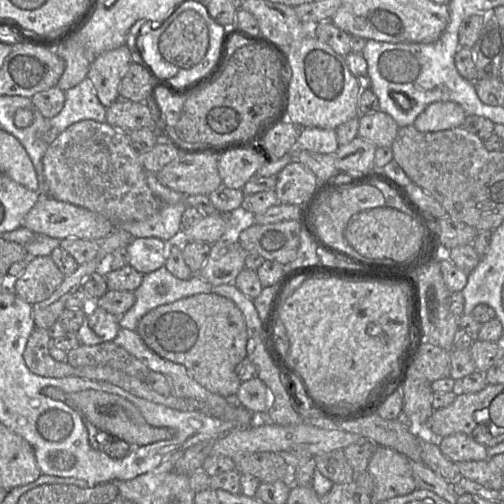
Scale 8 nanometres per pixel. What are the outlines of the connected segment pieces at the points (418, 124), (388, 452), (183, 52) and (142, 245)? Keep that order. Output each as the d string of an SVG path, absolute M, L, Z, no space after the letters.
M434 102L416 117L413 126L420 132L438 132L462 126L466 117L464 109L455 102Z
M376 447L367 471L374 480L371 495L374 503L403 496L417 489L410 461L390 448Z
M194 10L180 13L158 39L162 57L178 68L189 69L199 63L209 46L209 29Z
M133 237L126 246L129 264L142 274L165 264L168 242L157 237Z

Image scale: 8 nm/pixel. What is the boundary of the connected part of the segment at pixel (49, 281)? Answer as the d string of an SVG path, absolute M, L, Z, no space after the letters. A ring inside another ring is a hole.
M50 255L30 257L26 268L14 279L13 289L22 300L33 305L49 298L64 277Z

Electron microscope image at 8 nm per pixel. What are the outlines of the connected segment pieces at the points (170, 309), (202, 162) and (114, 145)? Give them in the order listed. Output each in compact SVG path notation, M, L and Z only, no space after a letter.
M213 292L200 293L193 296L188 296L179 299L177 301L174 301L172 303L158 306L152 309L151 311L149 311L138 322L136 331L142 338L143 342L157 355L173 363L183 365L188 370L188 372L192 375L195 381L198 382L202 387L204 387L211 393L217 394L222 397L235 395L237 393L241 381L238 379L238 377L235 374L235 367L238 365L240 361L246 358L247 330L246 330L246 323L243 314L232 300L224 296L215 294Z
M179 153L156 173L156 177L164 186L184 195L208 195L222 184L218 158L214 154Z
M87 119L73 123L50 143L42 162L50 197L97 212L112 223L145 220L162 206L161 200L147 184L146 170L140 162L139 152L131 145L127 133L107 122Z

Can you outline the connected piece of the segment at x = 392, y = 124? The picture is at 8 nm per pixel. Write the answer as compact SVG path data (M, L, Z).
M381 111L359 116L358 137L373 143L376 147L391 147L399 126L394 119Z

